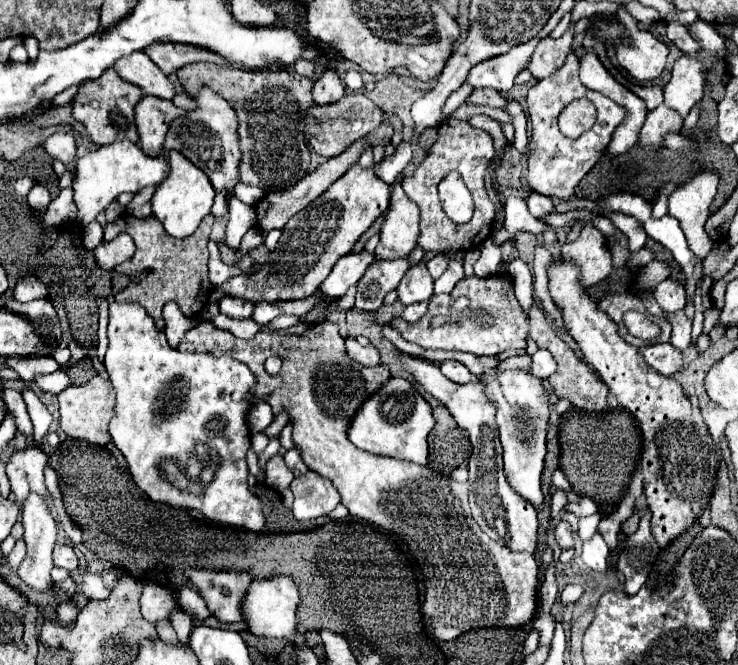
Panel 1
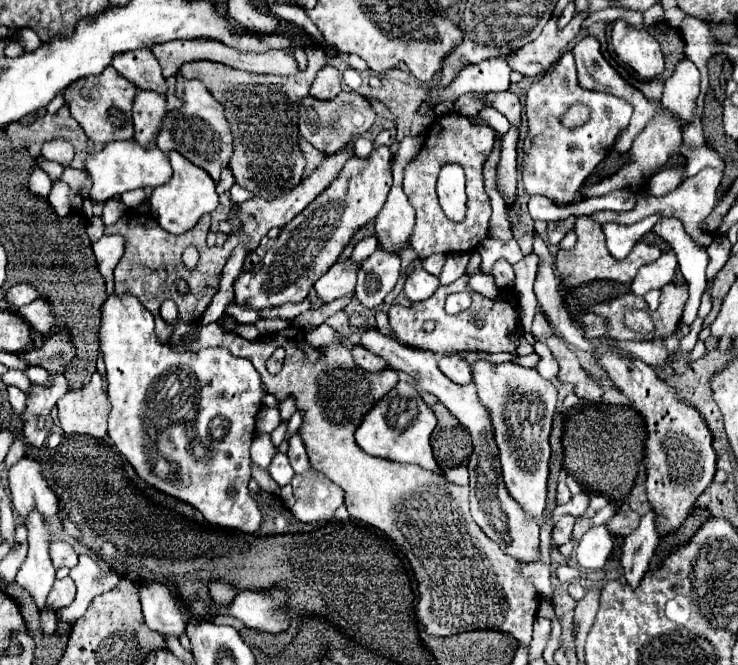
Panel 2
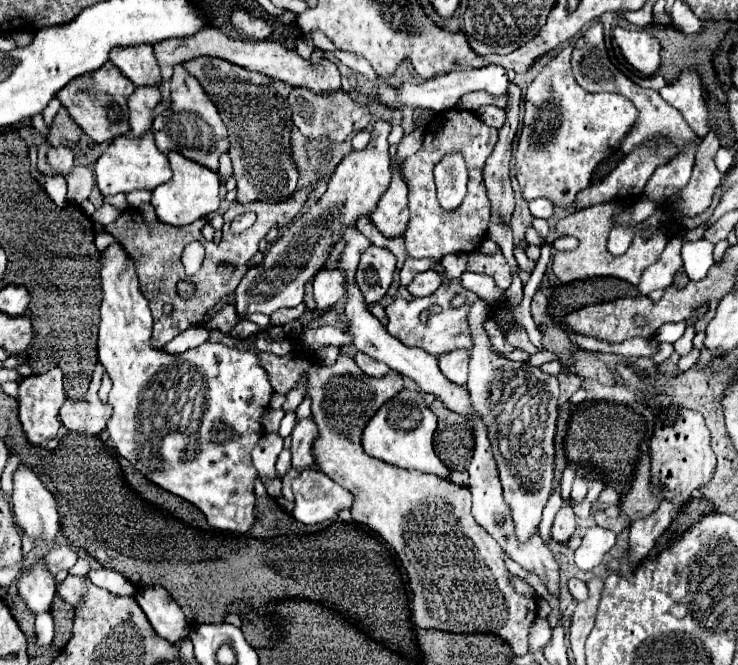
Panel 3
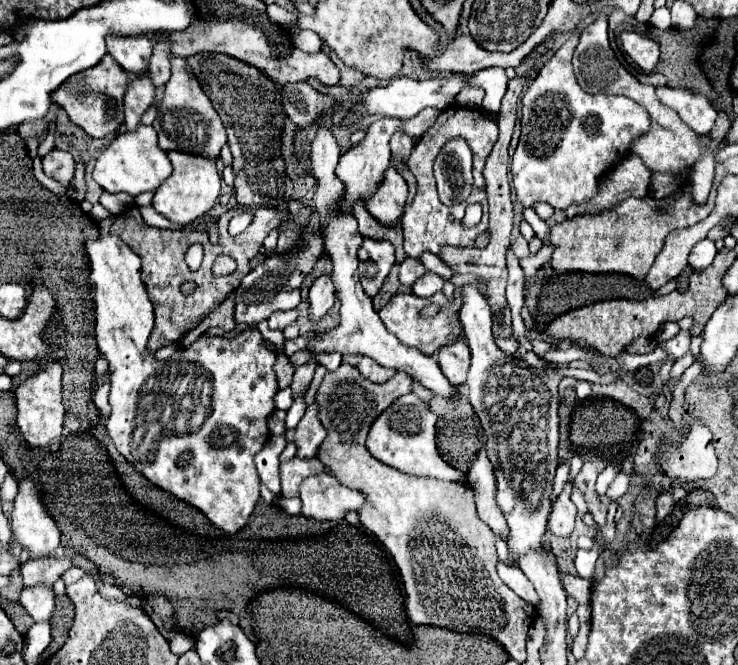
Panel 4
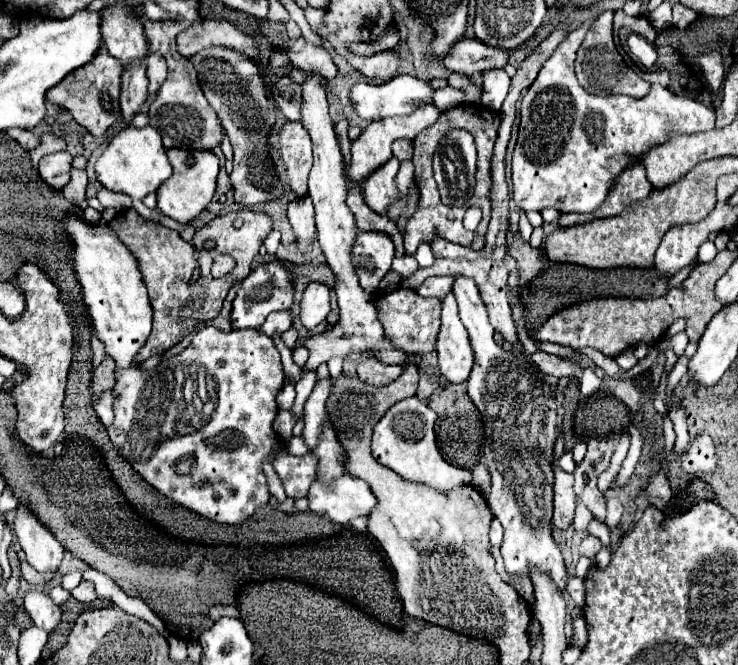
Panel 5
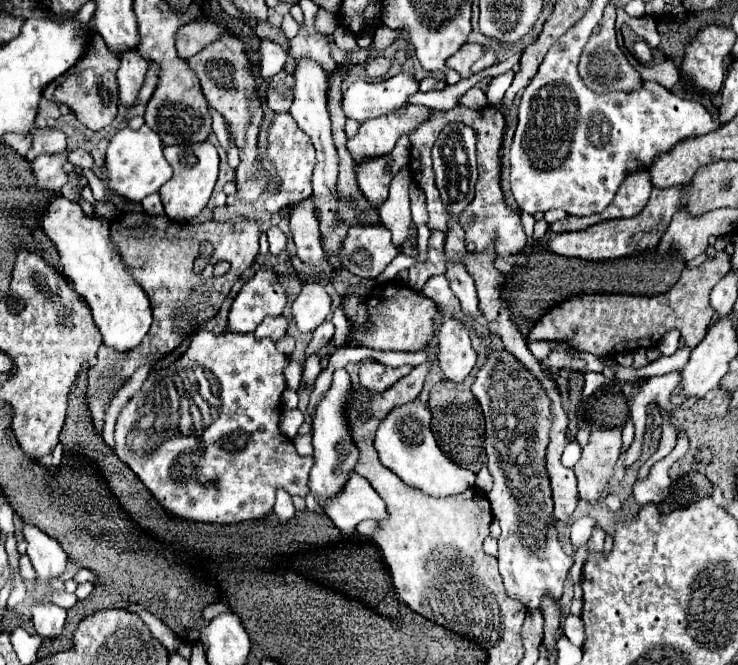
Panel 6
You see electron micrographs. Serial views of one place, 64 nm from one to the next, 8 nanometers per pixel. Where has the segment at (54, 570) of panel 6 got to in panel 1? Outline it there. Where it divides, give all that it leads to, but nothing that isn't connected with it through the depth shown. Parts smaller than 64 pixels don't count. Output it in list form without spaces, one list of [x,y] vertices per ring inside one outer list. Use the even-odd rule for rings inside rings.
[[[22,448],[14,450],[8,458],[6,474],[12,484],[12,494],[18,504],[24,502],[28,492],[40,492],[48,498],[48,490],[44,486],[44,466],[48,456],[40,448]]]

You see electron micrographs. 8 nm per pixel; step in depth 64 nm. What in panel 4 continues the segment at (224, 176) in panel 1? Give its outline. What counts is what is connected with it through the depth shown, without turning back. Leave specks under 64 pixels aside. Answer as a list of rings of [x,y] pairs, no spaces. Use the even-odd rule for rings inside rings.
[[[172,58],[170,64],[172,78],[166,84],[164,100],[158,104],[158,116],[152,124],[154,130],[158,132],[158,146],[164,152],[176,150],[218,160],[218,154],[226,144],[226,128],[208,96],[202,92],[196,76],[192,76],[192,68],[188,68],[188,62],[184,58]]]

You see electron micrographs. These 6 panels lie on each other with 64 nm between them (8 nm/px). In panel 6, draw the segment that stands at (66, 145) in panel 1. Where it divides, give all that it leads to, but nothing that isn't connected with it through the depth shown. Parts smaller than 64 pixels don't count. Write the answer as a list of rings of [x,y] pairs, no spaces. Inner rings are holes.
[[[60,152],[60,154],[44,154],[38,156],[32,164],[32,170],[36,172],[38,184],[46,190],[54,190],[58,192],[66,182],[68,182],[68,174],[62,170],[64,164],[68,162],[68,152]]]

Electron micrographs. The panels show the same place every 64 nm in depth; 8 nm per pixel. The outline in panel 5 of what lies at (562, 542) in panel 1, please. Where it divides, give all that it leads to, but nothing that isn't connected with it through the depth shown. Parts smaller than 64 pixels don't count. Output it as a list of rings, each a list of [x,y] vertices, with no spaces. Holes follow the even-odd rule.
[[[554,464],[554,516],[552,516],[552,526],[556,530],[566,530],[572,524],[574,518],[574,488],[572,488],[572,474],[566,474],[562,470],[558,470],[558,466]]]

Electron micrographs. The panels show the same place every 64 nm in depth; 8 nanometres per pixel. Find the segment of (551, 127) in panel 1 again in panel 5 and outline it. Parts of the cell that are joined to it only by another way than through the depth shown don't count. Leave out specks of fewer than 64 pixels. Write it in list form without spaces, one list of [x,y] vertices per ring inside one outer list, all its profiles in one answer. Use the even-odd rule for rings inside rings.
[[[594,20],[584,22],[578,30],[570,32],[566,40],[556,48],[550,60],[542,66],[534,84],[526,90],[520,108],[520,136],[512,156],[512,194],[514,202],[524,210],[542,210],[542,208],[556,208],[558,212],[592,212],[596,210],[608,190],[614,186],[616,176],[628,168],[632,162],[638,162],[642,154],[664,142],[668,138],[668,130],[680,132],[706,132],[714,130],[716,114],[712,108],[696,102],[688,96],[676,96],[668,88],[660,84],[652,84],[652,90],[646,98],[636,100],[630,96],[592,96],[588,94],[576,80],[574,74],[574,58],[576,50],[584,40],[584,32],[592,26]]]

